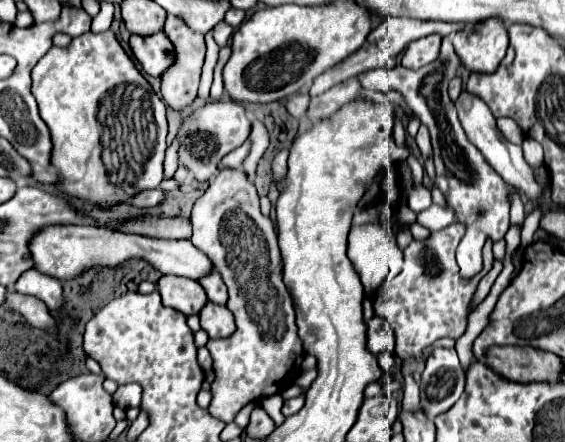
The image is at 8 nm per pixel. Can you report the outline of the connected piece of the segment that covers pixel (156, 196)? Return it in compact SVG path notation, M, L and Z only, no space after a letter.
M152 189L152 191L142 191L136 197L130 199L134 207L142 207L142 209L150 209L150 207L158 207L164 201L164 193L160 189Z

